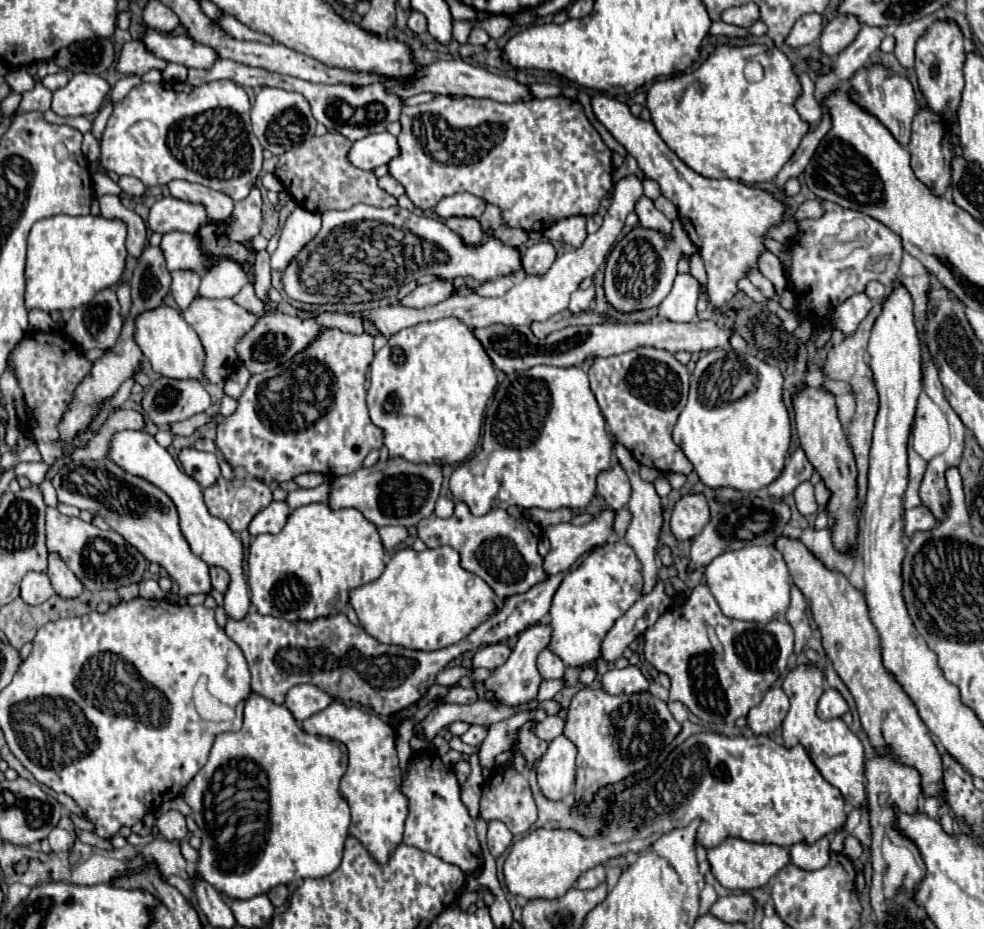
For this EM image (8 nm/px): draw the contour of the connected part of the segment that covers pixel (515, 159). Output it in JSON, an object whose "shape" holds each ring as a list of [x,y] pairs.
{"shape":[[[436,96],[428,104],[404,104],[400,124],[400,154],[388,164],[390,174],[406,188],[406,196],[414,206],[422,210],[434,208],[448,192],[472,192],[500,206],[508,226],[542,232],[558,220],[596,214],[600,200],[612,188],[610,148],[588,122],[582,106],[570,98],[534,98],[530,102],[500,104],[488,98],[452,100]]]}

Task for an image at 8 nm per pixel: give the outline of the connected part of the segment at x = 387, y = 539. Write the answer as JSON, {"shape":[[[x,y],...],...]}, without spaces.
{"shape":[[[382,526],[378,528],[378,532],[386,550],[394,550],[398,544],[402,544],[408,538],[408,530],[404,526]]]}

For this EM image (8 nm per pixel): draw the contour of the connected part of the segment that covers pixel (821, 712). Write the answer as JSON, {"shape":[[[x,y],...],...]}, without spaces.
{"shape":[[[828,688],[820,700],[818,700],[818,716],[822,720],[828,720],[828,718],[838,718],[842,714],[848,712],[848,704],[846,700],[842,698],[842,694],[834,688]]]}

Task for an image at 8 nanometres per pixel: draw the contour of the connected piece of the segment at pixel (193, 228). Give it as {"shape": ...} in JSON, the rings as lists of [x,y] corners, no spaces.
{"shape":[[[166,196],[154,202],[148,216],[148,226],[154,232],[190,232],[196,234],[206,224],[206,206],[194,204],[186,200],[178,200],[174,196]]]}

